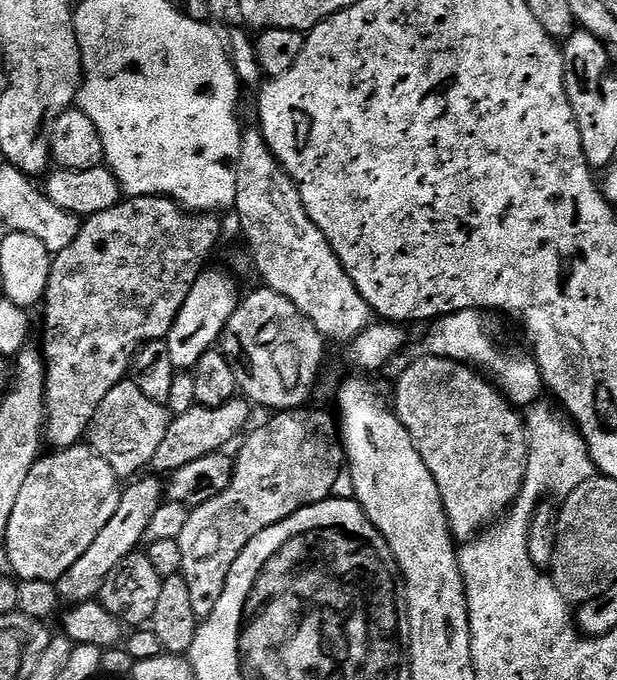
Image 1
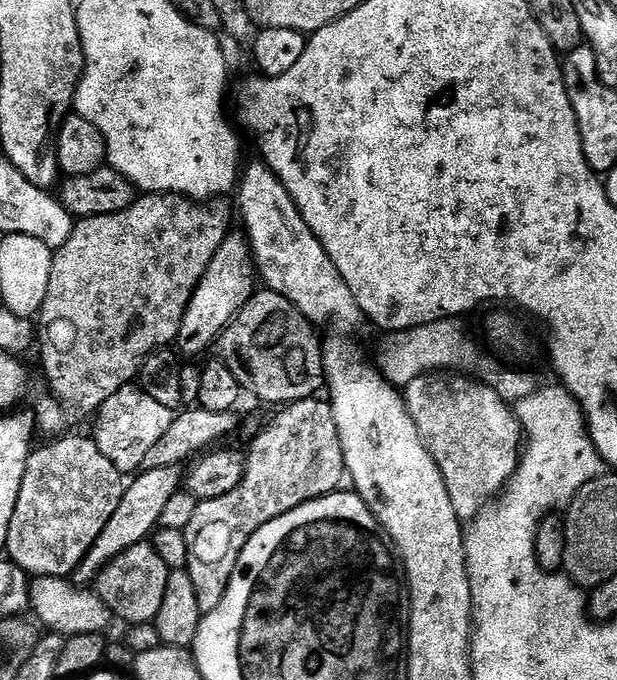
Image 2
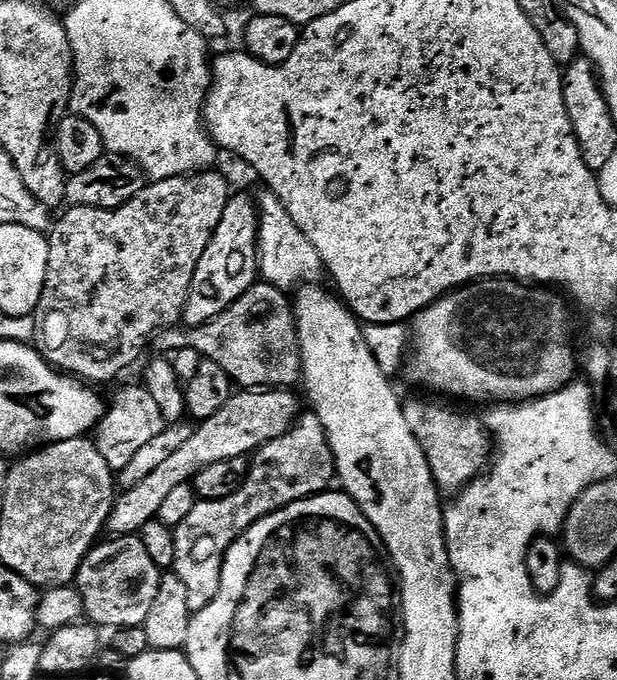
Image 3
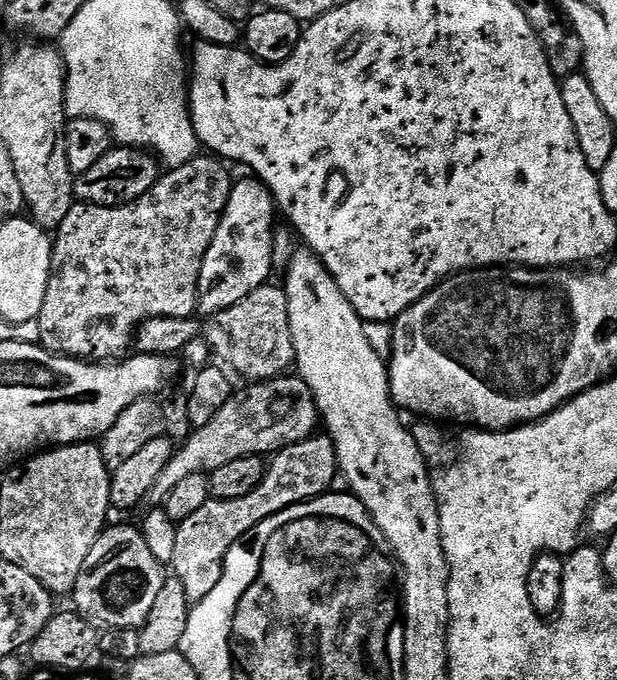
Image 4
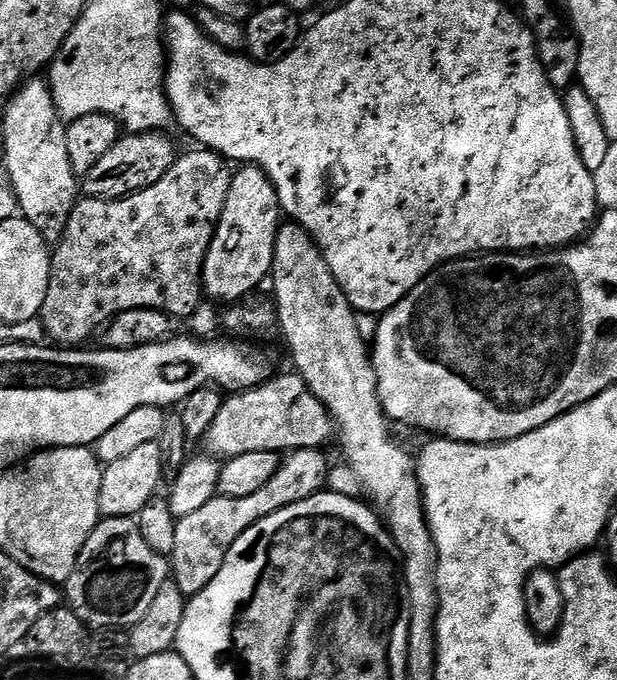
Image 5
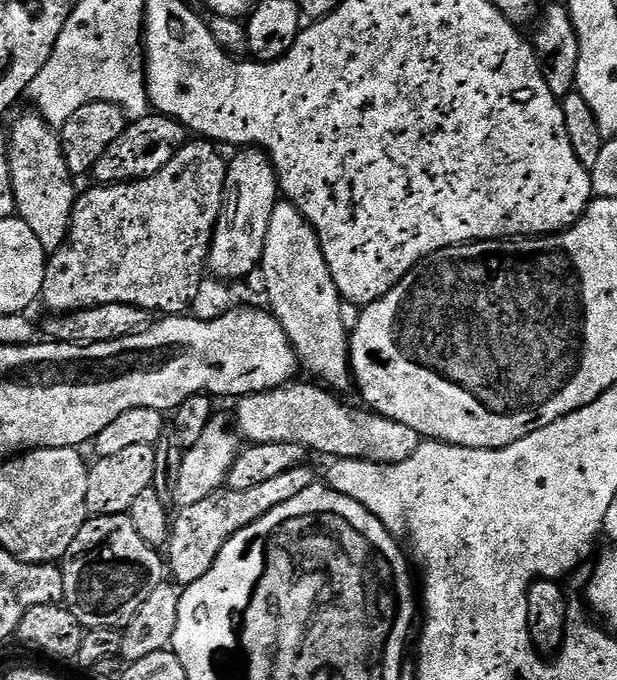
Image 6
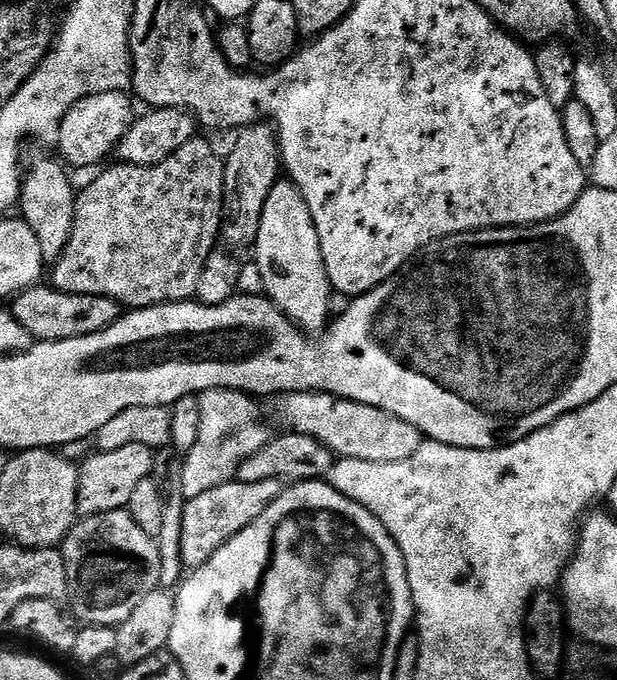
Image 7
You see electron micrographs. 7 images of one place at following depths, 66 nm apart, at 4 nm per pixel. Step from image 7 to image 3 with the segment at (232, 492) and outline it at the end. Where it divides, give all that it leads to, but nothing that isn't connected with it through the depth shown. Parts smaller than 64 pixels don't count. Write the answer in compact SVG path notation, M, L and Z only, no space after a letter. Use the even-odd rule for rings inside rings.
M314 414L301 415L296 426L284 435L283 442L277 442L261 451L251 465L248 481L245 482L230 498L221 500L200 500L181 524L175 525L176 533L176 566L174 575L186 586L186 599L190 602L193 614L202 611L218 594L218 586L224 569L224 556L230 546L250 526L262 518L282 510L299 500L319 496L333 487L336 475L336 460L328 445L328 435L322 422Z

